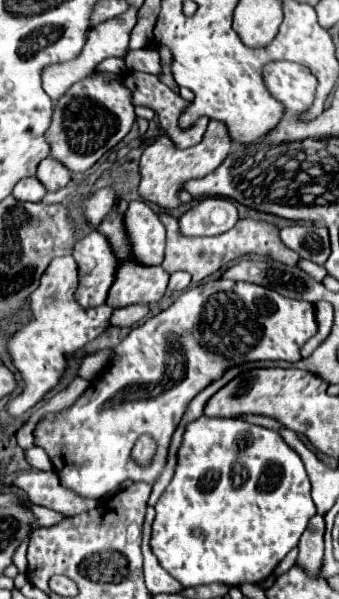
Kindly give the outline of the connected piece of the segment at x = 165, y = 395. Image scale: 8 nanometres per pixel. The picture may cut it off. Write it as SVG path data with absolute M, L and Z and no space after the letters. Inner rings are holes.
M219 279L187 289L171 307L135 327L115 347L115 363L103 369L89 391L85 391L71 409L61 415L49 415L49 419L43 419L37 425L37 445L51 457L61 485L73 489L81 497L101 499L119 489L125 479L153 483L165 465L169 439L197 391L221 377L221 373L231 365L267 359L283 359L291 363L299 361L301 347L317 333L317 329L315 307L311 303L283 297L277 291L255 283ZM141 435L149 435L157 443L157 451L149 465L139 465L131 457L131 449Z

